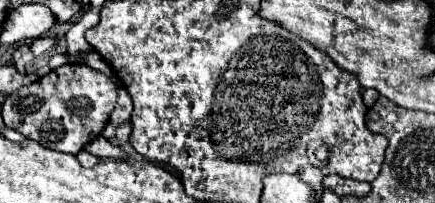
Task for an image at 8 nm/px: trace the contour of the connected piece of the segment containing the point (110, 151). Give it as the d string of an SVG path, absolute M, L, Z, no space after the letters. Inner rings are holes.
M102 135L91 140L83 149L95 155L99 160L114 158L125 159L125 161L127 161L127 153L119 146L110 143Z

